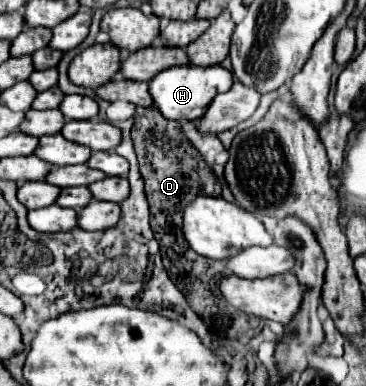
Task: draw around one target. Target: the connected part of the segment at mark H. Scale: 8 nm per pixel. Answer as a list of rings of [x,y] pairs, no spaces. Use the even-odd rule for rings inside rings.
[[[176,66],[160,72],[150,80],[150,94],[154,98],[156,108],[168,118],[168,120],[180,120],[186,118],[188,122],[196,122],[206,114],[206,108],[210,106],[212,98],[218,92],[230,90],[234,84],[232,72],[226,70],[224,66],[208,66],[208,68],[198,68],[198,66]]]

